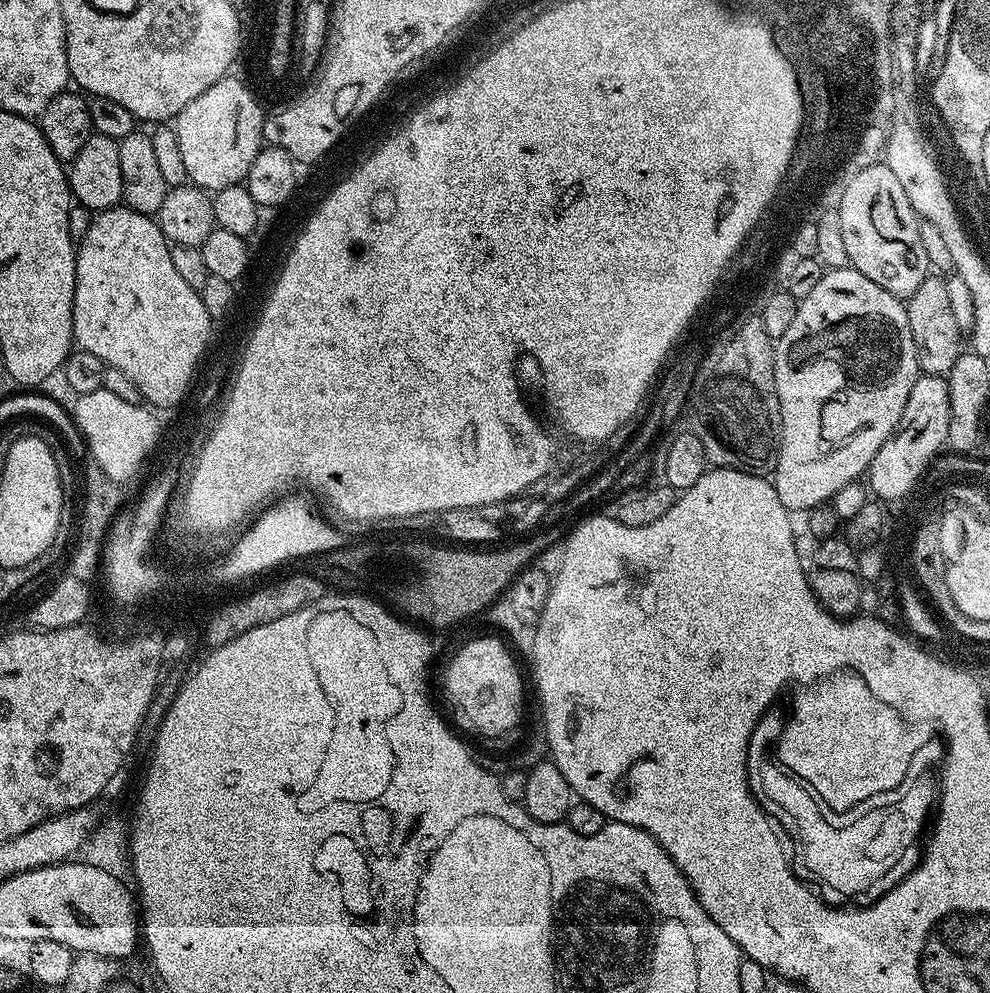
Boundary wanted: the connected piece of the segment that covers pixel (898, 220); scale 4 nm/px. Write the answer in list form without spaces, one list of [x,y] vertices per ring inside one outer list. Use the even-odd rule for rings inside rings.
[[[872,168],[865,176],[860,176],[856,184],[848,187],[846,201],[842,202],[842,239],[846,245],[848,263],[857,268],[870,282],[878,282],[882,290],[901,298],[907,298],[922,286],[924,279],[930,275],[930,267],[925,247],[922,246],[919,234],[920,220],[916,211],[910,206],[910,198],[906,198],[906,190],[894,178],[889,168]]]

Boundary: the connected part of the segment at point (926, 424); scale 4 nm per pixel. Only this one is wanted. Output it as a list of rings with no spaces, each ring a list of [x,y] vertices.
[[[921,374],[914,382],[914,390],[910,390],[910,398],[906,398],[906,410],[902,410],[902,418],[896,431],[884,443],[882,450],[874,454],[871,464],[868,465],[866,484],[871,495],[881,501],[900,500],[915,484],[917,487],[928,467],[928,456],[932,452],[940,456],[947,445],[949,426],[950,394],[947,379]]]

